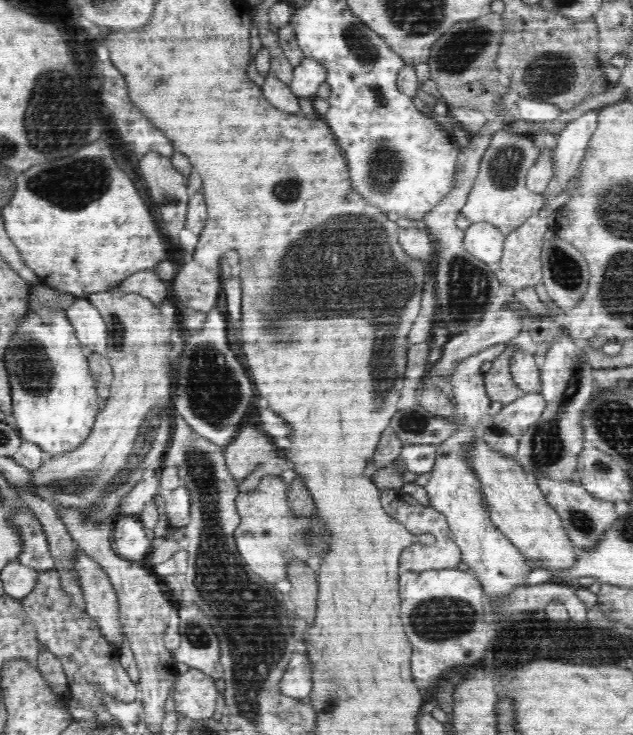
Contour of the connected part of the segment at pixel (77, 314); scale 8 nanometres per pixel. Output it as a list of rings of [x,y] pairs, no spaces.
[[[76,298],[68,308],[68,321],[76,331],[85,357],[92,353],[104,354],[106,348],[106,324],[100,312],[84,298]]]

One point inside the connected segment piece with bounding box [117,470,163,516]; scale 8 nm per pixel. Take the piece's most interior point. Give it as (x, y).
(145, 491)

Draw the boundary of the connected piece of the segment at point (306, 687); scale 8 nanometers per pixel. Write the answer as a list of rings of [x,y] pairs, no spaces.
[[[294,654],[290,658],[290,668],[284,674],[280,682],[280,691],[282,695],[288,696],[292,699],[306,700],[308,699],[308,692],[312,688],[310,682],[310,664],[306,662],[304,656]]]

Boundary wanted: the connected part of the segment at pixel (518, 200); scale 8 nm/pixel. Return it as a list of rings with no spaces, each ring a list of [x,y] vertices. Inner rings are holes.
[[[504,128],[496,131],[480,161],[478,176],[467,196],[460,215],[472,223],[493,224],[502,235],[508,236],[515,228],[524,224],[530,216],[538,215],[543,208],[542,194],[532,193],[526,187],[528,169],[534,166],[542,149],[534,145],[532,134],[512,133]]]

